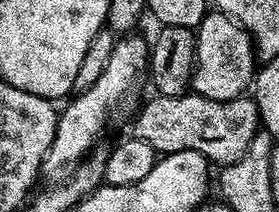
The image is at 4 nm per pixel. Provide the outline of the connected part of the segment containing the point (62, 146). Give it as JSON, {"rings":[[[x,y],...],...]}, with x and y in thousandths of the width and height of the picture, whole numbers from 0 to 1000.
{"rings":[[[444,165],[419,189],[409,241],[394,241],[394,297],[380,297],[380,335],[337,387],[301,439],[272,439],[240,481],[233,514],[211,519],[201,561],[201,632],[194,675],[158,736],[154,830],[172,844],[215,844],[233,830],[265,783],[280,778],[333,703],[348,698],[358,642],[373,604],[398,571],[427,552],[484,538],[505,491],[502,377],[520,377],[530,321],[530,255],[538,245],[534,198],[513,193],[491,165]]]}

